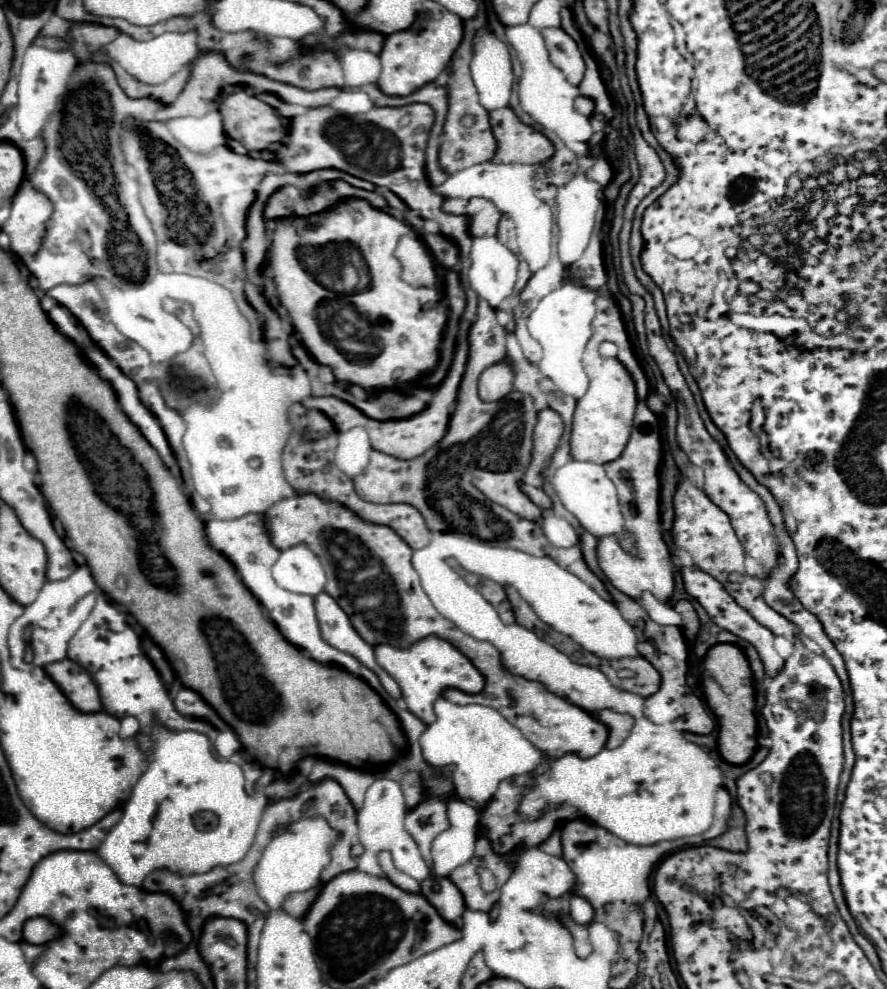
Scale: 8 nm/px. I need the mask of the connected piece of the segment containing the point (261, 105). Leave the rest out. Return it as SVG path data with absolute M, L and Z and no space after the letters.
M241 90L241 92L233 94L233 96L221 98L219 100L219 112L223 116L225 132L229 134L229 138L241 142L247 148L247 152L269 150L271 144L283 142L283 138L285 138L285 130L283 130L281 118L275 114L275 110L271 106L267 106L265 102L261 102L259 98L247 94L245 90Z

